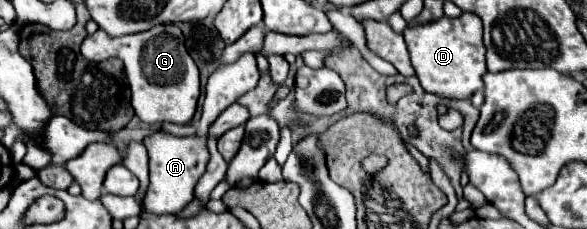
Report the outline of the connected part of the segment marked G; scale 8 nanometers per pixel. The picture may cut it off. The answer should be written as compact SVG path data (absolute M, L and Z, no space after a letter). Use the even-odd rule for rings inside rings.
M161 24L141 34L117 38L97 30L95 34L83 40L81 54L93 62L113 56L123 60L125 74L133 94L131 104L141 122L187 124L193 118L199 98L199 70L185 48L183 32L175 24Z

